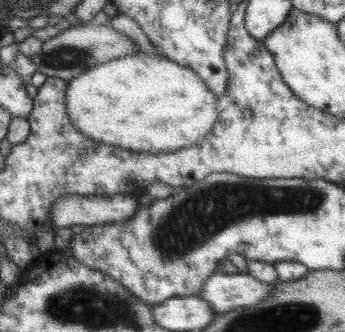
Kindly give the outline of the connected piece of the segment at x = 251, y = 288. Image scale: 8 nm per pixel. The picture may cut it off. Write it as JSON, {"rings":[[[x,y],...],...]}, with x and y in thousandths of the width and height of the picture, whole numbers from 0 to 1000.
{"rings":[[[614,819],[583,861],[574,892],[600,907],[629,946],[658,943],[762,907],[806,852],[809,840],[786,852],[751,846],[722,822],[658,828]]]}

